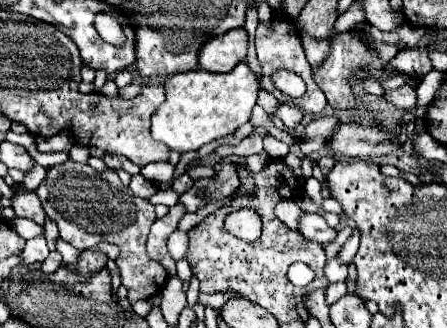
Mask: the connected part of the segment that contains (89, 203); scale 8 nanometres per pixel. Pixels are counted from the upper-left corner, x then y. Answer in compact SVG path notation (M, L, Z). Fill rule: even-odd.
M65 161L61 165L49 167L45 181L35 189L39 195L45 215L57 223L61 237L77 249L95 247L101 241L119 247L120 254L115 260L119 269L121 283L127 287L129 303L153 297L165 283L165 269L149 259L145 251L145 241L149 227L153 225L155 209L147 199L139 199L129 187L121 183L115 171L107 169L103 173L93 171L89 165Z

